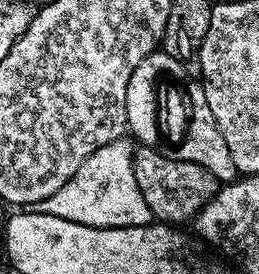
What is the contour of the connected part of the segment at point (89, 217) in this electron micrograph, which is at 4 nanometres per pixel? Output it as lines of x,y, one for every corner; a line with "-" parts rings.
127,137
119,138
98,148
78,168
74,176
71,176
70,180
58,189
58,192
54,192
52,196
46,196
34,206
34,209
43,214
62,216
62,220
74,220
78,224
87,226
110,228
111,226
149,225
153,221
153,216
146,200
142,200
138,180
134,180
133,153
133,143

